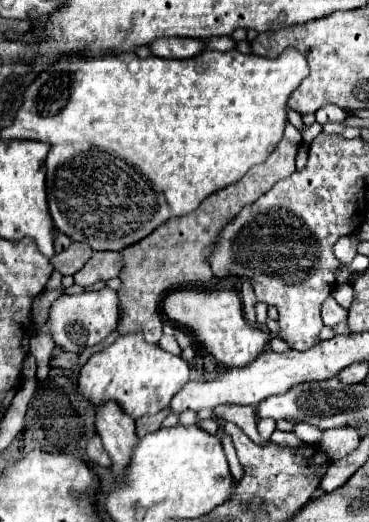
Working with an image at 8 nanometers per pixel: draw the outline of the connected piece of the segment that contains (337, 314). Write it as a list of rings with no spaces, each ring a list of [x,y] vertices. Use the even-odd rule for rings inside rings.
[[[328,296],[326,302],[322,304],[322,320],[326,326],[338,326],[346,318],[346,310],[332,298]]]

